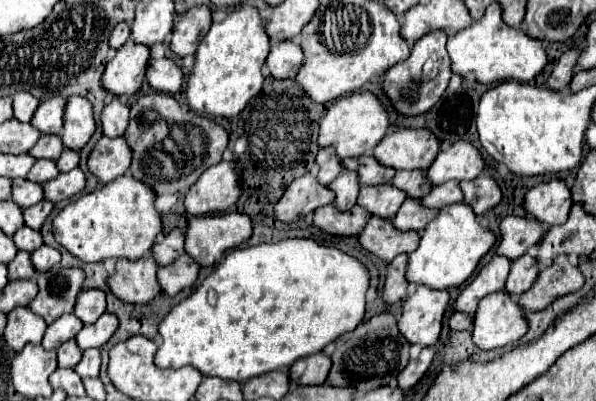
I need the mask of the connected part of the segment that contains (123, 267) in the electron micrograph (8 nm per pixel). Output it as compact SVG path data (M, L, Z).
M148 255L138 261L120 259L116 275L108 279L112 293L128 303L150 303L158 297L162 289L156 279L158 263L152 257L154 255Z

